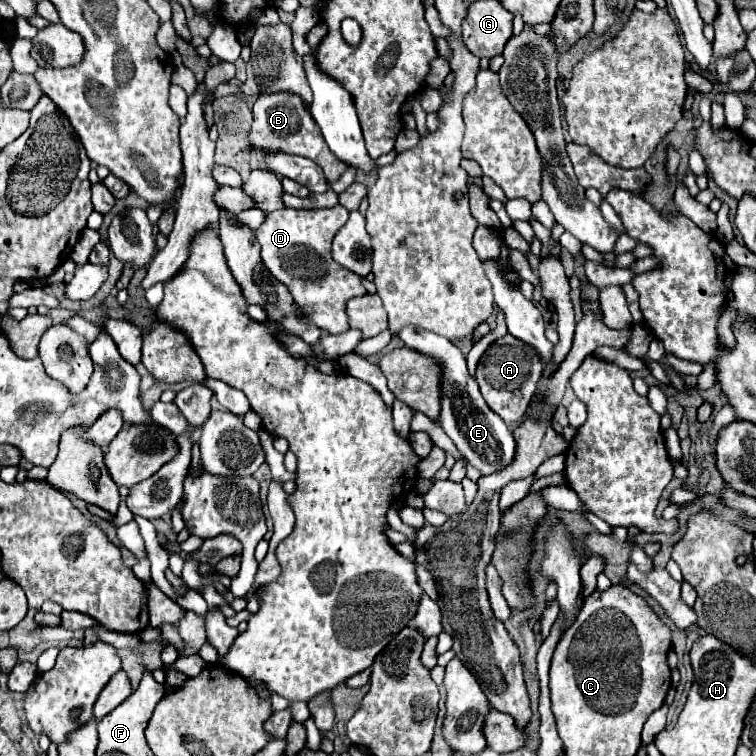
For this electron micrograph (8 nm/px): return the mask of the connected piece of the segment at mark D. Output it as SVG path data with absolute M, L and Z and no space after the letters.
M342 205L332 209L280 209L266 215L266 221L256 229L260 257L264 267L288 287L296 305L304 315L328 333L348 331L346 301L366 293L362 277L340 267L330 255L330 243L338 229L348 221L348 211Z

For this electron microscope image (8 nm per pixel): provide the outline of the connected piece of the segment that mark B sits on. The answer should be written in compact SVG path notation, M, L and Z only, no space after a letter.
M262 93L254 103L254 123L248 133L248 143L252 151L266 153L266 151L284 151L288 155L300 155L312 159L316 165L324 169L324 175L328 183L334 183L340 179L340 175L346 171L346 165L336 159L336 155L324 145L324 139L320 137L320 127L316 121L312 121L312 115L308 113L306 105L300 101L298 95L292 93Z

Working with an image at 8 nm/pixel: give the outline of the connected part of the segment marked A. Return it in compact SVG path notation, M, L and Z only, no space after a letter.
M508 335L508 343L504 343L504 339L498 339L496 343L492 343L488 347L488 351L484 353L484 357L478 363L476 381L480 385L482 397L490 405L490 409L494 413L498 413L508 425L514 425L526 413L530 399L536 393L536 383L542 377L542 369L544 369L544 365L540 361L538 353L530 345Z

